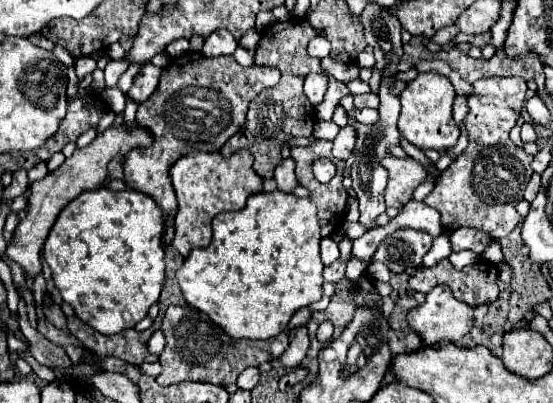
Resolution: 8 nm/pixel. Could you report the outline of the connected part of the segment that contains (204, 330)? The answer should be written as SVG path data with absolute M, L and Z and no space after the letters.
M170 305L166 309L162 329L166 333L166 347L160 353L162 373L156 381L162 387L182 383L182 381L206 381L216 385L228 385L238 379L238 375L252 365L260 365L264 361L272 361L280 357L288 347L288 335L282 333L280 337L266 339L266 341L250 341L250 339L232 339L228 337L208 315L202 311L194 311L194 307L178 307Z

